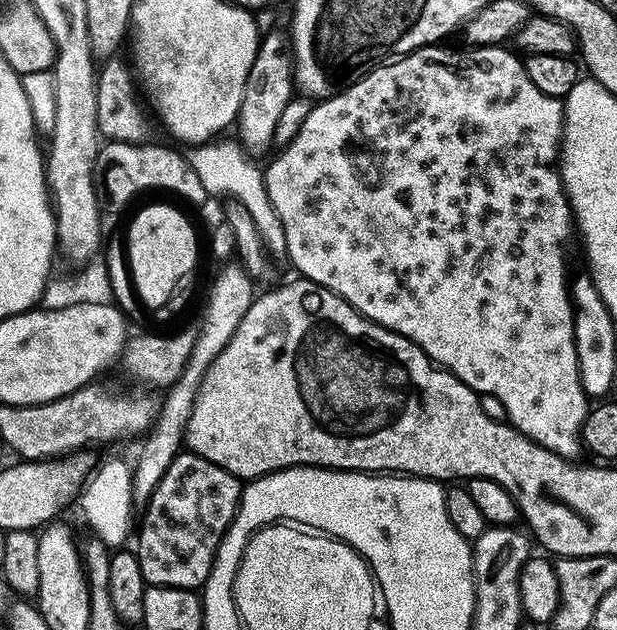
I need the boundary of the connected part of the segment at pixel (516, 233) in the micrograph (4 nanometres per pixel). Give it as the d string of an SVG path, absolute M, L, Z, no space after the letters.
M430 47L411 53L409 57L383 63L350 88L315 104L300 135L279 152L282 154L270 166L265 166L268 199L284 227L285 256L290 257L305 280L340 295L369 321L404 335L404 339L419 345L435 365L456 374L475 393L498 399L507 409L509 424L525 437L561 457L581 458L578 456L584 453L583 429L592 405L581 383L571 278L566 277L566 244L576 233L574 210L570 208L570 198L562 185L560 168L566 106L559 98L544 95L544 91L528 79L523 58L517 52L509 53L509 48L442 48L446 47Z

